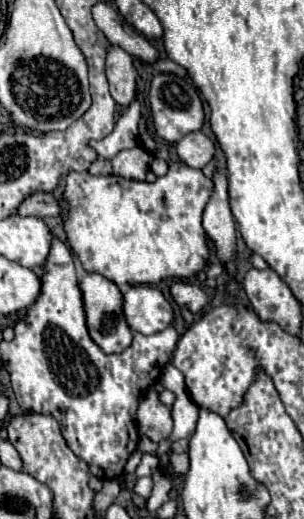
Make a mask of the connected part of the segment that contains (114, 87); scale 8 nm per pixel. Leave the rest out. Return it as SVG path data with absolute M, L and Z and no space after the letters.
M115 44L107 50L107 80L111 86L111 96L117 104L127 106L135 98L137 70L133 66L133 58Z

